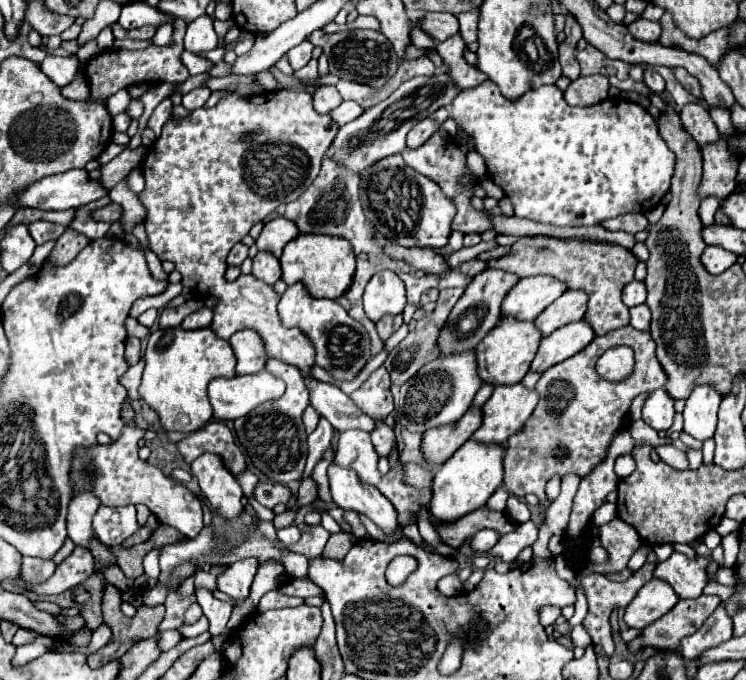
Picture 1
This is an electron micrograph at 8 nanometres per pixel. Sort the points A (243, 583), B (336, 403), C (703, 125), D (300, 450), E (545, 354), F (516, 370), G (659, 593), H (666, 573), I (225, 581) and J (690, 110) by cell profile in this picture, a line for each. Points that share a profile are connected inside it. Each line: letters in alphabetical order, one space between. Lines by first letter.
A I
B
C J
D
E
F
G
H

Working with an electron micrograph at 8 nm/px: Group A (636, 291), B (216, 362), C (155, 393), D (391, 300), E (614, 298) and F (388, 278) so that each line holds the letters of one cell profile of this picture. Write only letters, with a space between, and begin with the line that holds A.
A
B C
D F
E

